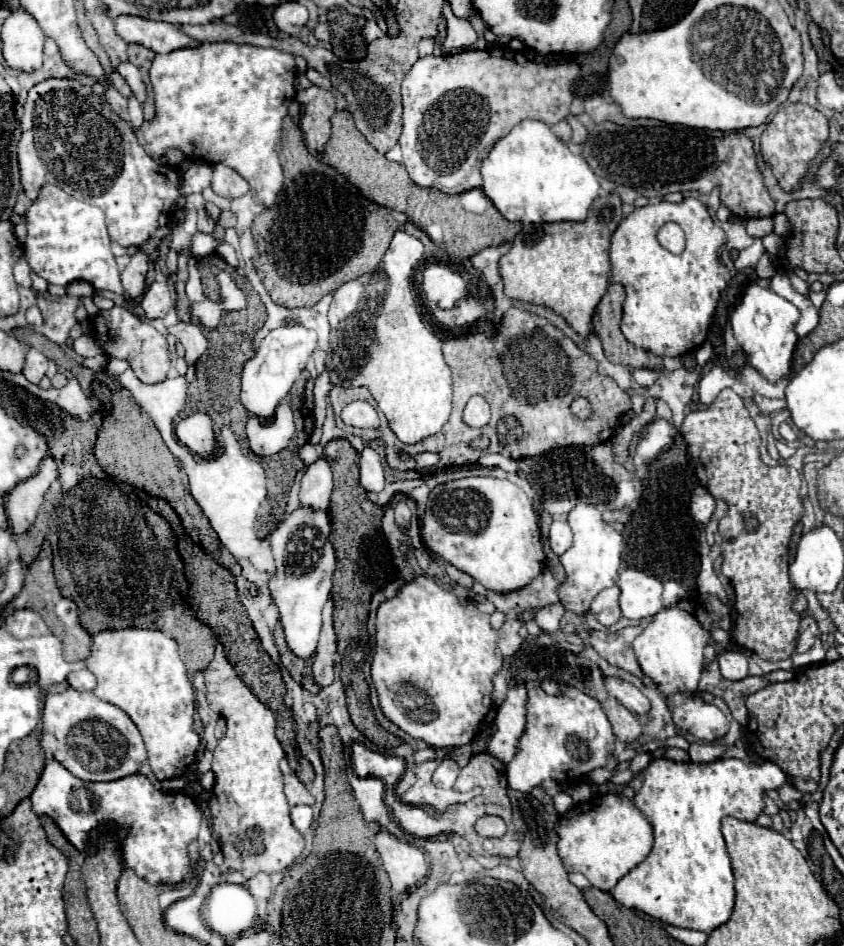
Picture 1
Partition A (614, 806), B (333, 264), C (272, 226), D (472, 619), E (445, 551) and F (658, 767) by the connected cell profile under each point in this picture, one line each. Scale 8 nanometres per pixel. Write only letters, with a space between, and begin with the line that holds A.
A
B C
D
E
F

